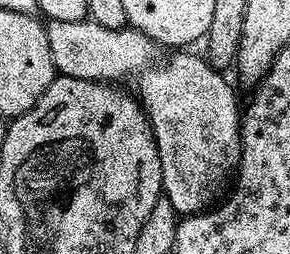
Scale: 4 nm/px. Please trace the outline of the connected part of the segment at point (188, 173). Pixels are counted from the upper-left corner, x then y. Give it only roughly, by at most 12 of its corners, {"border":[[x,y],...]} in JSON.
{"border":[[51,20],[60,75],[126,84],[178,215],[222,195],[241,104],[202,55]]}

